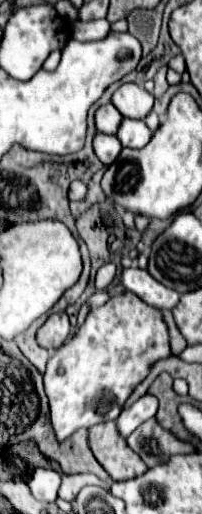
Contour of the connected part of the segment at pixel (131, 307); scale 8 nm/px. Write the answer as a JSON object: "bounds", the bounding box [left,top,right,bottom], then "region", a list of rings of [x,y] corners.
{"bounds":[45,293,171,441],"region":[[[133,293],[117,295],[117,297],[111,297],[103,307],[91,309],[81,329],[49,359],[49,365],[45,371],[45,393],[49,397],[51,423],[53,423],[57,441],[69,439],[81,427],[89,429],[97,423],[117,419],[131,391],[147,377],[149,367],[169,356],[171,356],[169,333],[161,313],[145,305],[137,295]]]}

